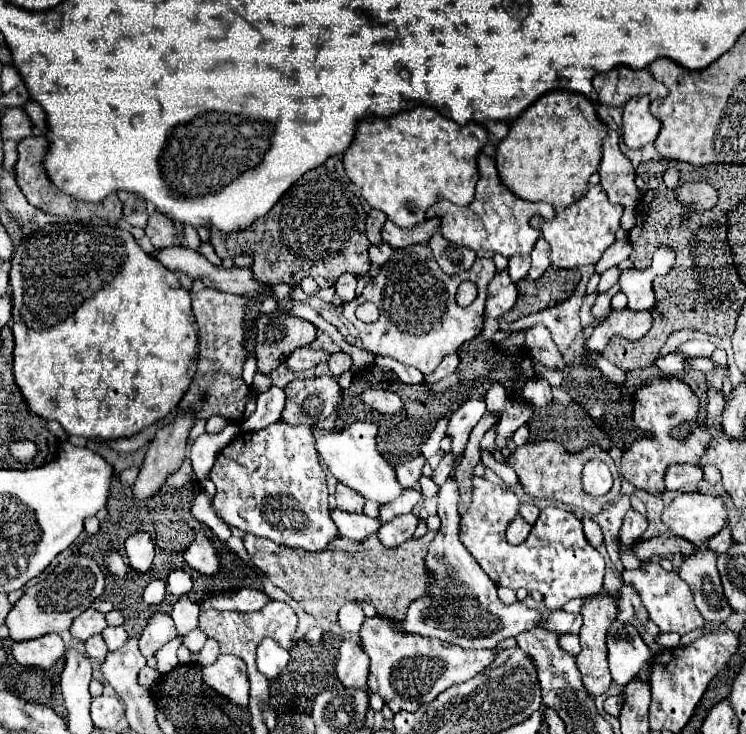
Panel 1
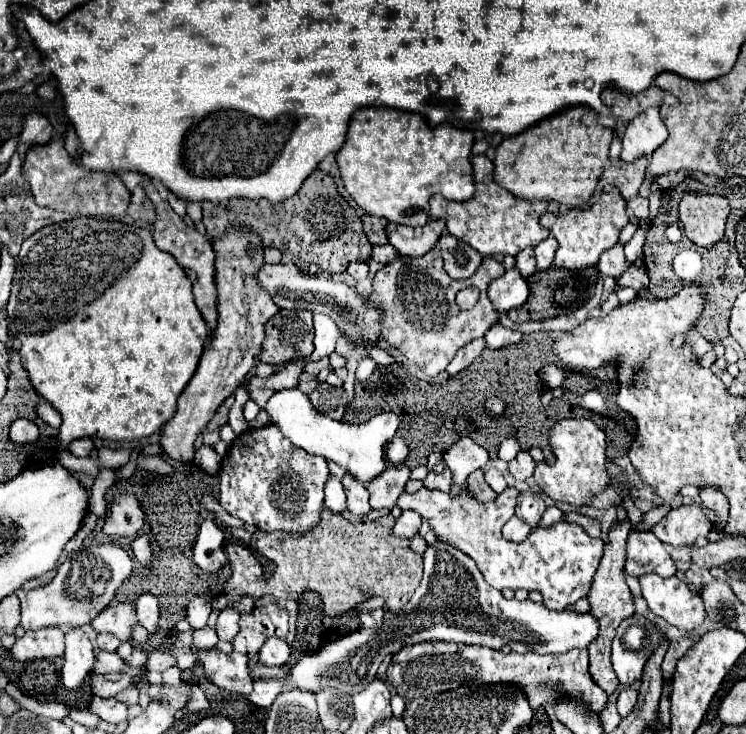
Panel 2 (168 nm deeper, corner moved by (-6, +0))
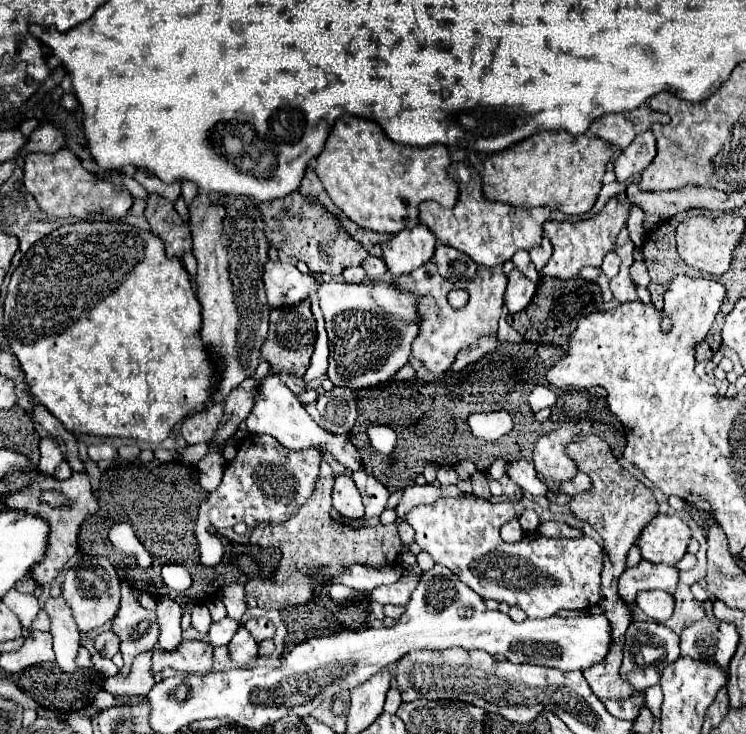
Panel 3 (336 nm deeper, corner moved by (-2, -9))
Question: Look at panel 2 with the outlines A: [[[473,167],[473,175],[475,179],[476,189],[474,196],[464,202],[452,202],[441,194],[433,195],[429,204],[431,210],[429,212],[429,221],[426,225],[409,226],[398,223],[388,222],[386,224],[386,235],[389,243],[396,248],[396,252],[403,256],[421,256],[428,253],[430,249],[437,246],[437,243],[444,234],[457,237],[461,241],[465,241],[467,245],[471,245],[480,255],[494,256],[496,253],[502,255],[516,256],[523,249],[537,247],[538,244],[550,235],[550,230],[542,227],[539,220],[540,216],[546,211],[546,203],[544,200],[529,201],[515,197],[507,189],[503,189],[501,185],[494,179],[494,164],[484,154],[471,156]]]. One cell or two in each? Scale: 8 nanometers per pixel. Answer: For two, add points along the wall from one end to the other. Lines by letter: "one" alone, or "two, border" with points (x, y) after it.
A: two, border (430, 217), (440, 217), (444, 221), (446, 232)

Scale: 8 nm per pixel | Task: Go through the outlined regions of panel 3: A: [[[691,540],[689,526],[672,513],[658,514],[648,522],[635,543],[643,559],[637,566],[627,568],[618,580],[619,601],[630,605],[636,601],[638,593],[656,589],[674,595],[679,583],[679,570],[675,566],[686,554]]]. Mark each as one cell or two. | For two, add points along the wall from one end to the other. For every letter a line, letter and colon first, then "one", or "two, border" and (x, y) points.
A: two, border (642, 559), (650, 562), (663, 562), (674, 567)

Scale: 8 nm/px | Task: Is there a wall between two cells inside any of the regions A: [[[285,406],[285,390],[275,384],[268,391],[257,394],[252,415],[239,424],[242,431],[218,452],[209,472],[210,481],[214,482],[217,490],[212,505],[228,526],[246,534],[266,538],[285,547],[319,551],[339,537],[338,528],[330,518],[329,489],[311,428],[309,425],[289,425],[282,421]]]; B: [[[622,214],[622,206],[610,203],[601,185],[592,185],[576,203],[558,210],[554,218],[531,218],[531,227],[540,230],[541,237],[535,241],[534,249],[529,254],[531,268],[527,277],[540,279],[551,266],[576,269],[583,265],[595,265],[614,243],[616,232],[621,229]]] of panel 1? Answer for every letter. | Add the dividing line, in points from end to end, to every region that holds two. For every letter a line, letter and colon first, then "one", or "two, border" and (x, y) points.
A: two, border (281, 420), (272, 422), (254, 431), (242, 430)
B: two, border (541, 235), (549, 245), (548, 259), (551, 265)

